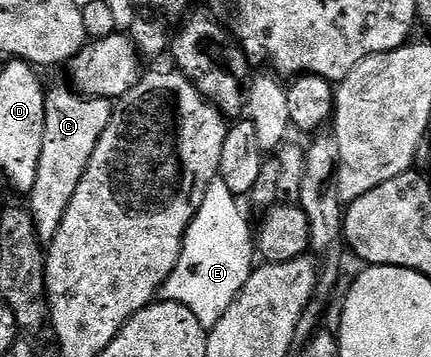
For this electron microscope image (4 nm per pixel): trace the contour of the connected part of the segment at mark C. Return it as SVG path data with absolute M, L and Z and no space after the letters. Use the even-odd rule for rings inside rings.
M68 87L50 89L45 98L45 130L43 130L43 145L41 155L37 166L37 176L31 191L27 193L27 209L34 222L35 233L42 243L48 244L54 238L59 224L65 214L65 210L75 193L75 188L79 184L88 161L95 150L96 142L107 128L107 124L112 118L114 103L108 98L84 98L82 95L76 95Z

